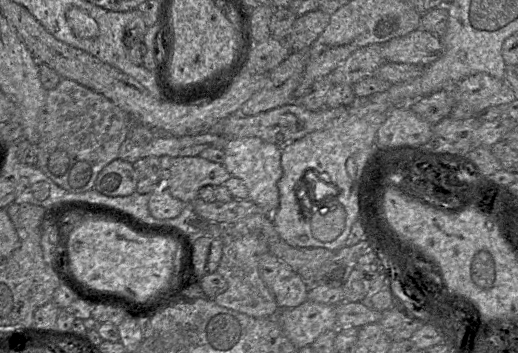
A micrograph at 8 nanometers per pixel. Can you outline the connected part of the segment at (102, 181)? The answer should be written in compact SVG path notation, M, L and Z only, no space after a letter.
M118 158L100 171L93 189L108 197L122 197L134 193L136 183L132 164Z

